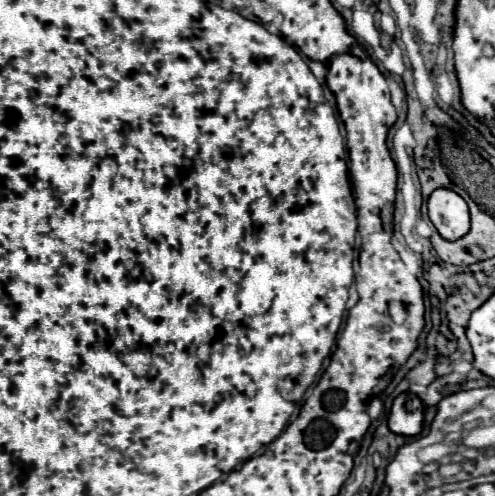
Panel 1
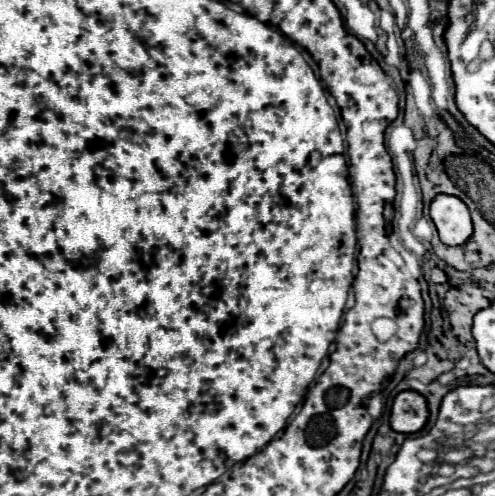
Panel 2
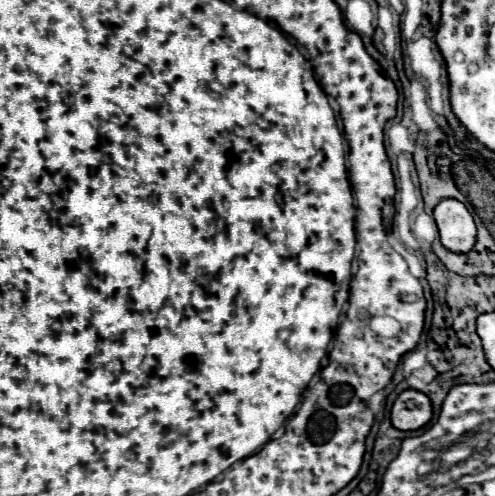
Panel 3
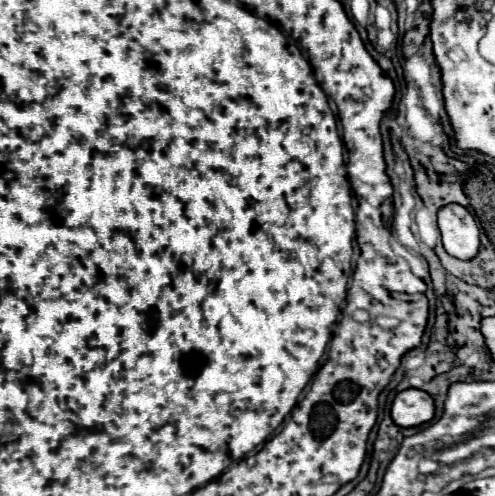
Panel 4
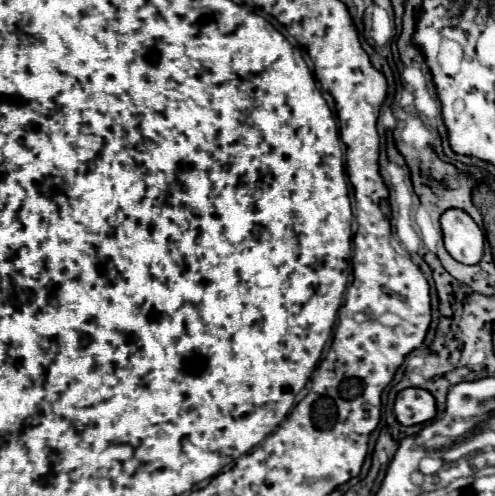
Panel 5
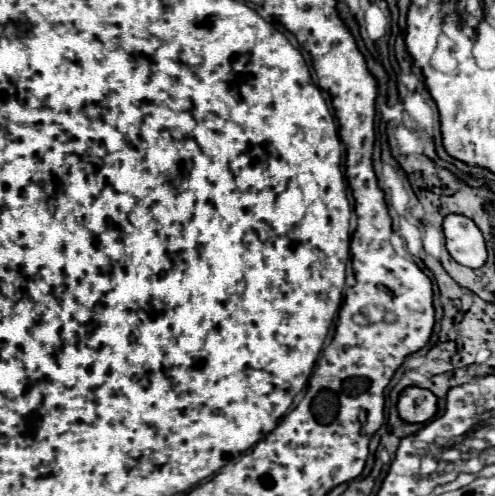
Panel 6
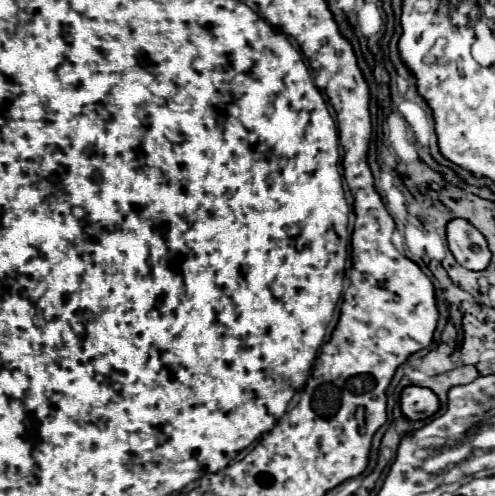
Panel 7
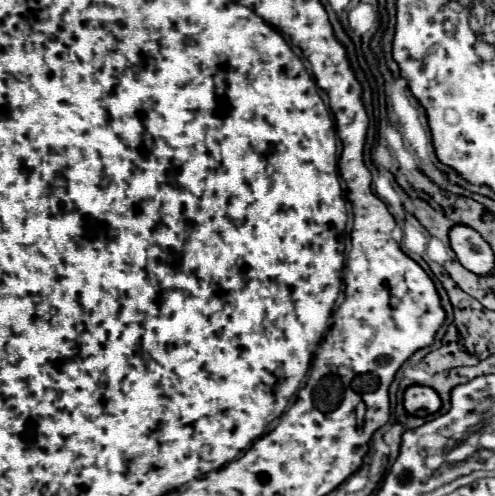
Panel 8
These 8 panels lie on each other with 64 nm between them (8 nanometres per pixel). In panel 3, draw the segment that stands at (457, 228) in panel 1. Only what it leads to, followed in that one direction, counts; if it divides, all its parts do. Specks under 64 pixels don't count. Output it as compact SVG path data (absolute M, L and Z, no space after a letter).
M442 200L434 208L434 220L440 230L444 248L456 254L466 254L476 244L476 224L468 208L458 200Z

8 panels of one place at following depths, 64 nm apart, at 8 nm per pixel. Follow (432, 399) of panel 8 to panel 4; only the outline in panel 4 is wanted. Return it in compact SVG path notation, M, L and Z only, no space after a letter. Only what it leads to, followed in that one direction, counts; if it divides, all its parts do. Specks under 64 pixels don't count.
M408 388L394 398L392 420L402 428L420 426L434 418L434 400L428 392Z

